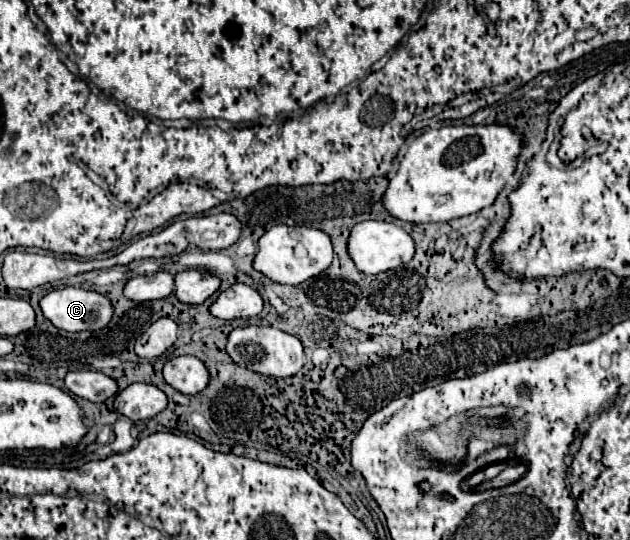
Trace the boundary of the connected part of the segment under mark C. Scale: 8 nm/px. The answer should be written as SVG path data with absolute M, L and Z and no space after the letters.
M65 287L41 299L43 315L63 331L97 331L113 319L109 297L81 287Z

